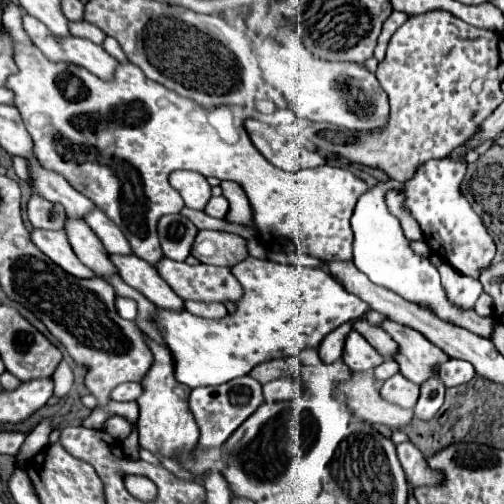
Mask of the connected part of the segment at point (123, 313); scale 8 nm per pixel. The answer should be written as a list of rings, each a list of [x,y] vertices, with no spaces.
[[[116,297],[116,311],[120,317],[124,317],[128,321],[136,319],[136,303],[126,297]]]

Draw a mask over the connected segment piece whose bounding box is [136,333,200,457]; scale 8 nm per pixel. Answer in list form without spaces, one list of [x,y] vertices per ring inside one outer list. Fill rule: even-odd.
[[[142,333],[146,345],[150,347],[154,355],[154,363],[150,371],[140,381],[142,395],[136,399],[140,407],[140,419],[138,419],[138,431],[140,431],[140,445],[152,453],[162,453],[166,457],[174,457],[180,449],[194,449],[200,437],[200,429],[196,425],[196,419],[188,407],[190,387],[182,385],[174,377],[174,361],[172,353],[166,349],[166,345],[160,345],[152,341],[146,333]]]

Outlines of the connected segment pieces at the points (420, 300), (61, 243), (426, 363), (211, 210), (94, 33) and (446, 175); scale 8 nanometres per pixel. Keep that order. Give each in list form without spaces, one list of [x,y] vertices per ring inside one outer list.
[[[396,181],[376,183],[358,199],[354,213],[352,213],[352,219],[350,219],[350,225],[354,231],[354,243],[352,243],[354,265],[372,283],[382,285],[382,287],[398,293],[406,301],[412,301],[424,309],[430,309],[440,319],[456,323],[458,327],[464,327],[476,335],[490,337],[490,329],[494,323],[492,317],[478,317],[472,309],[460,309],[454,303],[450,303],[446,297],[446,291],[440,283],[438,269],[432,265],[430,257],[418,255],[410,247],[410,241],[404,237],[404,231],[402,231],[398,217],[394,217],[386,207],[386,193],[396,187],[398,187]]]
[[[34,229],[32,231],[32,241],[34,245],[48,255],[56,265],[60,265],[66,273],[80,277],[80,279],[90,279],[94,277],[94,271],[90,271],[72,251],[66,233],[60,231],[44,231],[44,229]]]
[[[384,319],[380,327],[398,343],[398,351],[392,359],[400,365],[400,373],[412,383],[420,385],[426,377],[430,377],[432,367],[448,359],[442,349],[432,345],[426,337],[422,337],[422,333],[410,327],[398,325],[390,319]]]
[[[212,197],[204,209],[204,213],[208,213],[210,217],[216,217],[216,219],[224,219],[226,213],[228,213],[228,201],[226,197]]]
[[[70,21],[68,27],[70,27],[72,35],[90,39],[96,45],[100,45],[106,39],[106,33],[102,33],[102,29],[98,29],[94,23],[88,23],[88,21]]]
[[[464,155],[460,159],[434,159],[420,165],[414,175],[402,185],[404,193],[404,207],[406,211],[418,221],[420,229],[424,231],[424,241],[430,247],[432,255],[438,255],[454,269],[462,271],[464,275],[478,279],[480,271],[490,267],[496,245],[488,235],[486,227],[482,225],[480,215],[472,209],[468,199],[460,193],[460,183],[466,175],[466,161]]]

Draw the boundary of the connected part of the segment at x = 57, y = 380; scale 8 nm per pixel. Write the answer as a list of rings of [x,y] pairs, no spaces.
[[[62,359],[62,363],[56,367],[52,379],[54,379],[54,397],[66,397],[72,387],[72,371],[66,359]]]

